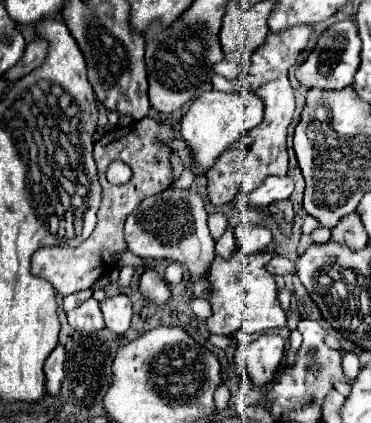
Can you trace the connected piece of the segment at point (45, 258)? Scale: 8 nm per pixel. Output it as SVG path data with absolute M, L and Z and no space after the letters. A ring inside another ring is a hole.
M152 118L136 120L128 126L118 126L110 132L106 132L96 144L94 144L94 160L98 166L98 180L102 184L102 202L98 208L98 224L90 238L86 238L78 248L60 248L60 246L44 246L36 250L32 256L32 272L36 276L42 276L48 280L58 294L68 296L78 290L90 288L100 276L104 276L114 262L114 254L126 250L124 244L124 220L126 216L140 204L146 196L152 196L150 192L162 192L172 182L172 166L170 166L170 148L156 144L160 136L174 136L174 130L168 126L162 126L160 122ZM112 160L122 160L132 168L132 180L126 186L112 186L106 180L106 168Z

